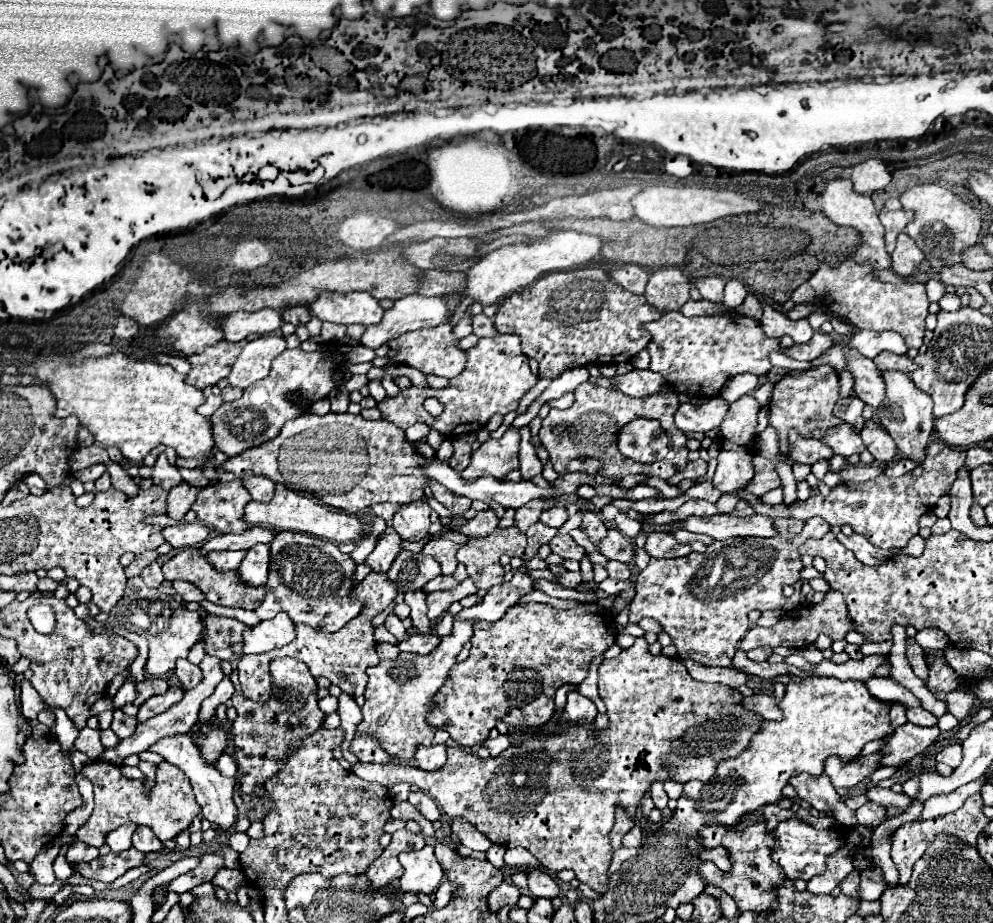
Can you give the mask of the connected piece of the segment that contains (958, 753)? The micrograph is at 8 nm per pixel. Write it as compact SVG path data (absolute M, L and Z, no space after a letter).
M948 744L936 754L936 762L944 762L950 768L956 768L962 760L962 744Z

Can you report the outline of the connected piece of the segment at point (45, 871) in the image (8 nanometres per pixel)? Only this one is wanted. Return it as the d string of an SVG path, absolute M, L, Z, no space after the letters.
M57 842L48 845L34 858L30 872L34 874L36 881L42 885L51 885L56 881L53 871L53 862L61 849L61 845Z

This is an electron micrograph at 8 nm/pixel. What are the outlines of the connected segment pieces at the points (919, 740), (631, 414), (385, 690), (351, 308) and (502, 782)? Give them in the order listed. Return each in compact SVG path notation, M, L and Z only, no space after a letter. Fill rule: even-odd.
M910 722L898 726L898 730L890 738L884 738L884 746L878 752L880 766L900 766L902 762L912 760L916 754L924 752L938 738L938 734L938 726L920 728Z
M590 380L582 382L576 388L576 402L568 408L568 410L558 410L552 408L548 418L542 422L540 428L540 442L544 444L544 448L550 454L550 462L554 466L554 470L558 474L566 474L566 472L586 472L586 474L600 474L600 476L608 476L608 478L622 478L628 474L648 474L648 476L660 476L664 480L672 478L674 474L682 472L688 464L688 448L686 448L686 434L680 432L674 426L674 412L680 406L678 396L674 390L662 390L658 394L646 396L646 398L632 398L620 390L610 390L610 388L602 388ZM638 416L646 416L646 418L656 418L660 420L662 428L668 432L670 440L672 440L672 450L670 456L662 462L652 464L652 470L646 470L644 464L632 462L628 458L624 458L618 448L616 448L616 440L618 440L618 432L624 424L628 424L630 420L638 418ZM560 418L564 418L564 422L568 424L568 434L562 436L560 440L552 434L552 428L556 424L560 424Z
M514 572L514 578L510 582L504 582L500 586L492 586L484 594L484 598L470 606L462 608L460 614L454 616L454 628L452 634L442 636L436 650L432 650L426 656L416 656L408 652L400 652L394 660L380 660L378 666L368 668L368 686L364 690L364 706L362 706L362 722L356 726L356 732L372 734L378 738L380 746L394 758L400 760L412 760L418 746L432 744L432 738L436 734L436 726L428 726L426 716L436 708L434 696L444 686L444 682L450 676L450 668L456 664L456 656L462 650L464 642L472 638L472 626L476 620L500 620L502 614L518 602L520 596L532 592L532 578Z
M324 292L312 304L310 312L320 320L334 322L334 324L376 324L382 320L382 308L376 298L368 292L348 292L348 294L334 294Z
M642 636L636 638L630 648L624 648L616 658L604 660L598 672L598 692L606 704L606 714L610 720L608 728L604 730L590 730L588 726L562 726L558 732L534 734L520 744L506 748L496 758L478 758L460 746L450 746L448 762L436 772L394 762L356 762L350 770L356 776L368 782L378 782L386 788L398 782L414 784L422 792L430 794L450 818L468 820L494 844L502 844L506 848L522 846L530 850L552 874L568 868L574 870L576 878L588 884L592 890L606 892L608 864L612 860L608 832L614 826L614 812L624 808L628 814L636 816L638 804L650 790L652 782L708 782L724 758L736 758L736 754L748 748L752 734L760 730L764 720L756 714L748 714L748 710L740 706L744 696L736 688L694 680L678 656L650 654L648 642Z

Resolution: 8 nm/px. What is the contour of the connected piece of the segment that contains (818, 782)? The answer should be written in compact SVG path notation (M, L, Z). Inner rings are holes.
M796 774L790 778L790 786L794 786L800 800L810 802L816 810L822 810L822 812L830 810L840 824L844 826L856 824L854 812L840 800L838 792L834 790L826 774L820 774L820 778L812 778L808 774Z

